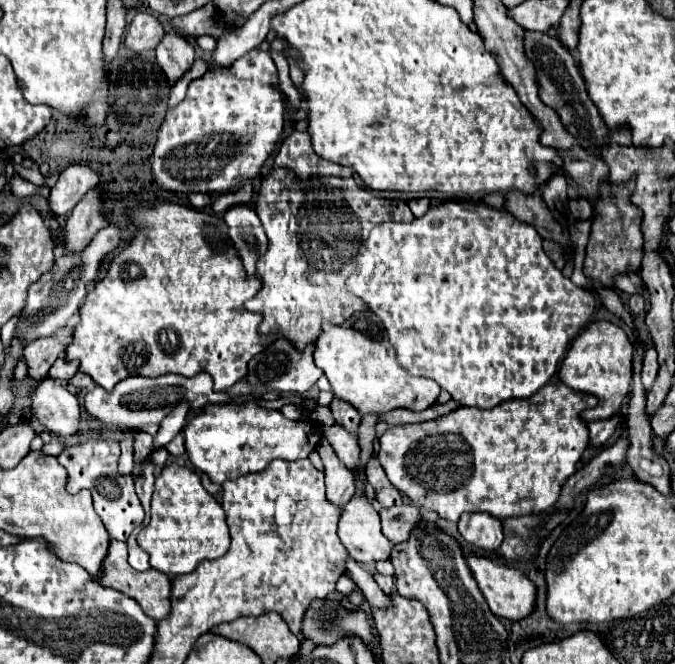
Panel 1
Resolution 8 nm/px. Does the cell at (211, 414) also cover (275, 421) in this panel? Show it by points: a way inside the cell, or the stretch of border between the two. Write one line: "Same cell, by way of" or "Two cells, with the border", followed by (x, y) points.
Same cell, by way of (236, 419), (241, 414)

